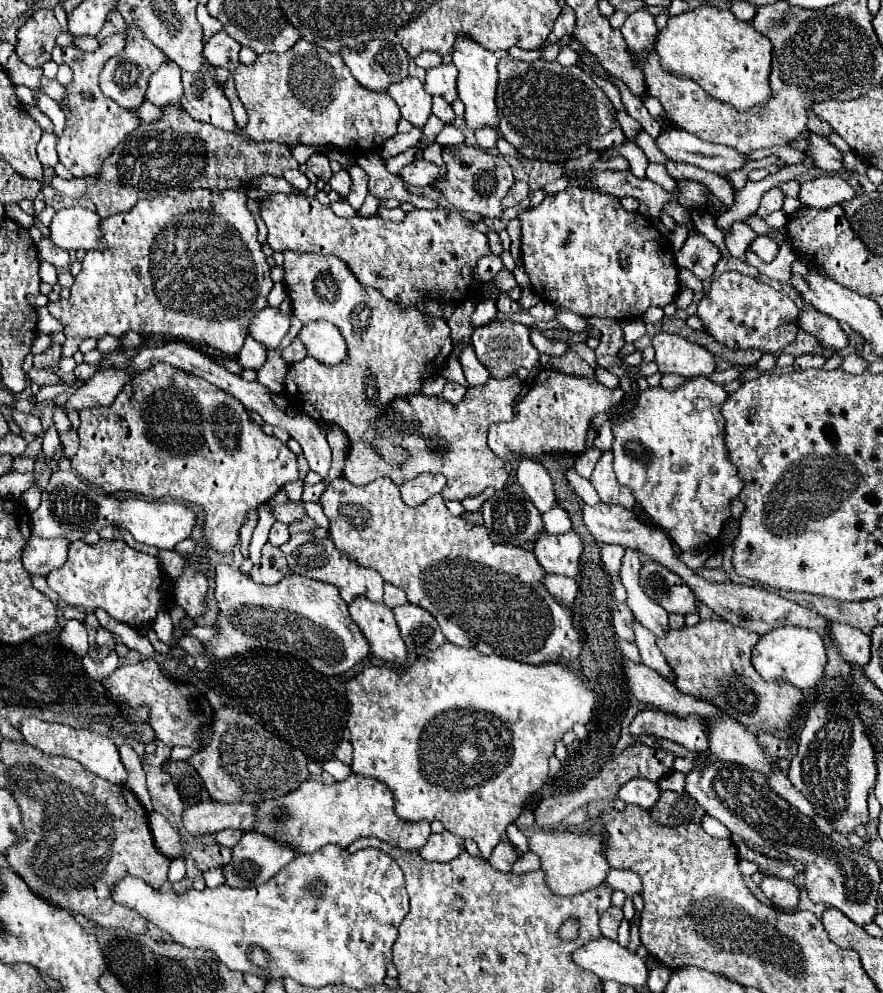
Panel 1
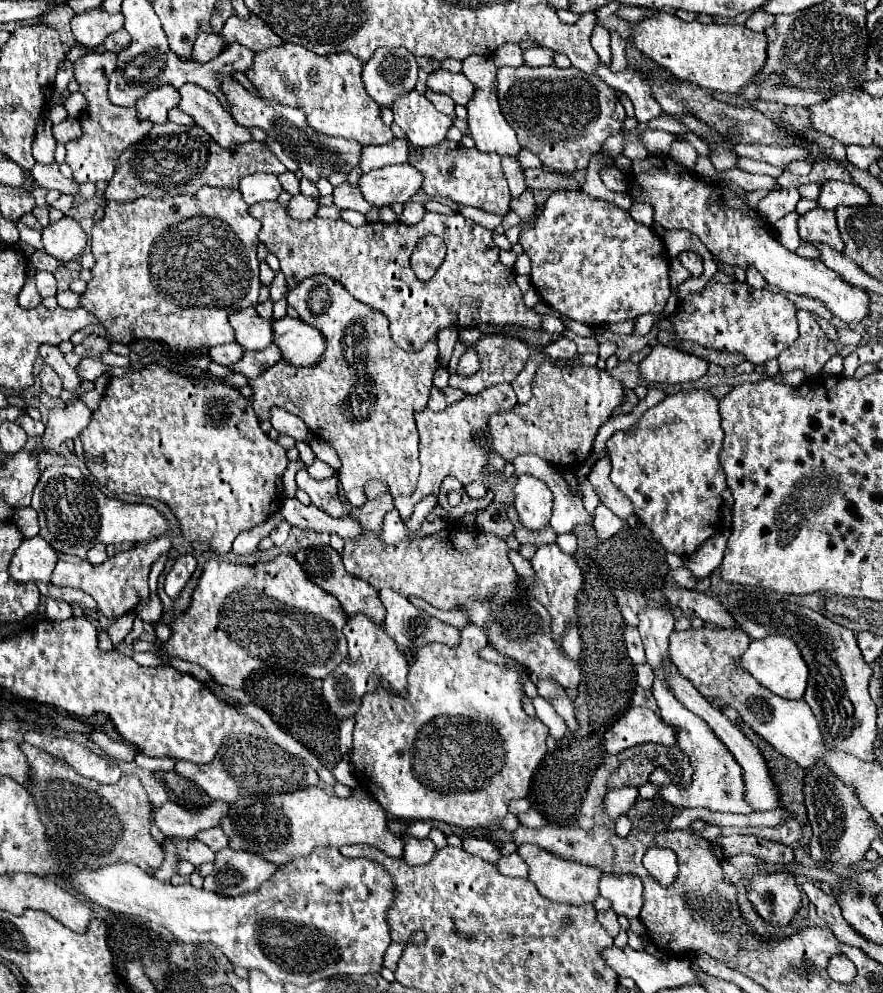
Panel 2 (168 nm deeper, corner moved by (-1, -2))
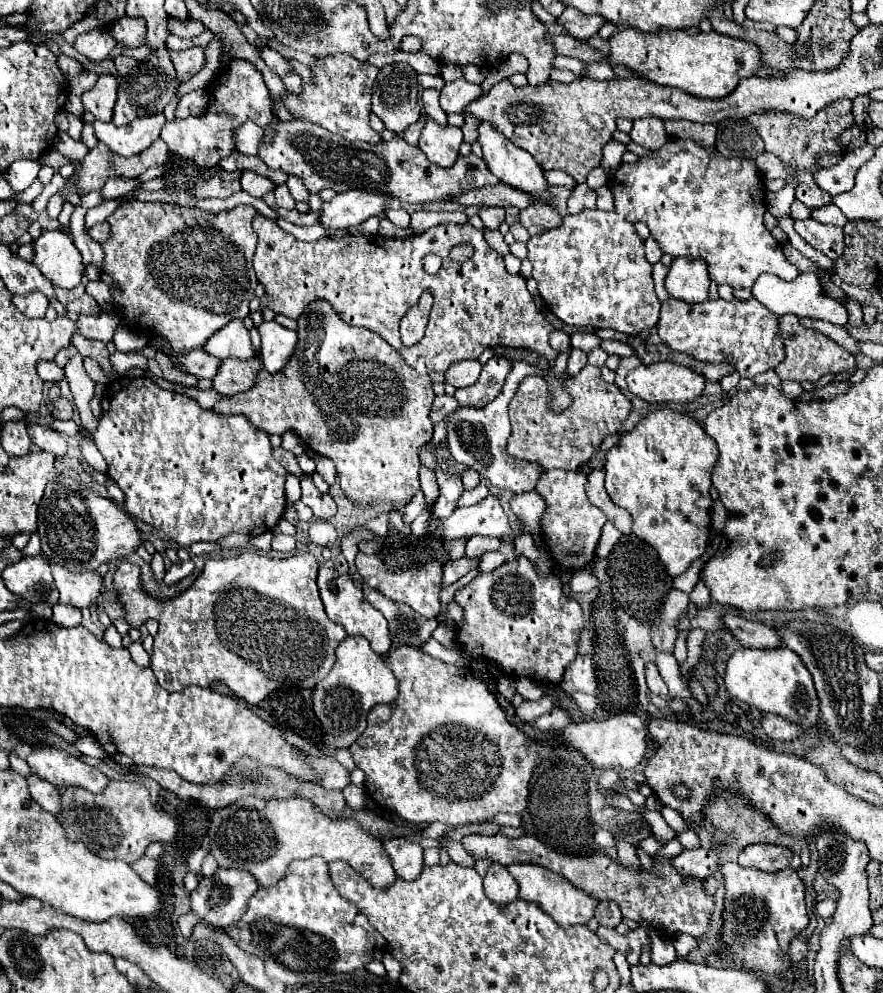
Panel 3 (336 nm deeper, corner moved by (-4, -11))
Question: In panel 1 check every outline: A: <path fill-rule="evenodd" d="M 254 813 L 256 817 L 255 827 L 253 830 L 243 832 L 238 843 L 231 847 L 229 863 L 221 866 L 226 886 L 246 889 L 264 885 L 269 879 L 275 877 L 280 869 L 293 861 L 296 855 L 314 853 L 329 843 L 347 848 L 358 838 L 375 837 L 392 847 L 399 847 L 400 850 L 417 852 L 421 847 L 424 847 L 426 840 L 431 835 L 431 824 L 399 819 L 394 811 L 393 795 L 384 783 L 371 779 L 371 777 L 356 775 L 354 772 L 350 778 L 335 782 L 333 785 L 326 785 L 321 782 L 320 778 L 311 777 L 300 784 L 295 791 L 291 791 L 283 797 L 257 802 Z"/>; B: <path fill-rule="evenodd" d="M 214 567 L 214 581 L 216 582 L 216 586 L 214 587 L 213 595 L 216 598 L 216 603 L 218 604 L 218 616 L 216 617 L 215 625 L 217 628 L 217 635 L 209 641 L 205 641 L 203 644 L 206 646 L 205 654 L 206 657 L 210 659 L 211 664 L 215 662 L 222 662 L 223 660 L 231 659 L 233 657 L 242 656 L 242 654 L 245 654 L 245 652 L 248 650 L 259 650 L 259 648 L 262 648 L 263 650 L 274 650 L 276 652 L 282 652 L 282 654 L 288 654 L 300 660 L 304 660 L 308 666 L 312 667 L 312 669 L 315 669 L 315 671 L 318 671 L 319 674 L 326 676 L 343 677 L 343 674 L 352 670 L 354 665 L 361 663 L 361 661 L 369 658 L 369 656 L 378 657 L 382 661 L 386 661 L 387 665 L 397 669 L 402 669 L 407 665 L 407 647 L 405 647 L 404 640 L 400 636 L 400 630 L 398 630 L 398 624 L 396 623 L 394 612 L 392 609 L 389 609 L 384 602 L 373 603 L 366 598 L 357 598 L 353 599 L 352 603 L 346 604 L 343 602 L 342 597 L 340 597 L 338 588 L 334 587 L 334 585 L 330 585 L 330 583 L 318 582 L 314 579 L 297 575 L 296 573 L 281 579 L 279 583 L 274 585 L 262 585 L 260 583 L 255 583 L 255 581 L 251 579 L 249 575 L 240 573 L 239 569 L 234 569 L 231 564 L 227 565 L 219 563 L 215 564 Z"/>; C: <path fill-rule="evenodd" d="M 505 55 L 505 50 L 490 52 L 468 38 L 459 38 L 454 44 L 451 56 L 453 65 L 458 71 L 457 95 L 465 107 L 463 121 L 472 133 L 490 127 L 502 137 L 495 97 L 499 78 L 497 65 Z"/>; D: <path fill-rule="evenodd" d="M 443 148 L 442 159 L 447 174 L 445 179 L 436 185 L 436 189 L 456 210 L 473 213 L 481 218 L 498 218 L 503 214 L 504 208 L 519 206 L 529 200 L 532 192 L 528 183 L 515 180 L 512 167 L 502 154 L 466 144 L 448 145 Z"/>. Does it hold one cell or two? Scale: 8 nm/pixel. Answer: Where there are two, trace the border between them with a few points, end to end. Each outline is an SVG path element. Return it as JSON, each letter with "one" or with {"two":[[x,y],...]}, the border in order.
{"A":{"two":[[252,830],[265,834],[280,844],[289,846],[296,854]]},"B":{"two":[[349,604],[349,616],[365,639],[370,655]]},"C":"one","D":{"two":[[515,180],[501,199],[503,208]]}}

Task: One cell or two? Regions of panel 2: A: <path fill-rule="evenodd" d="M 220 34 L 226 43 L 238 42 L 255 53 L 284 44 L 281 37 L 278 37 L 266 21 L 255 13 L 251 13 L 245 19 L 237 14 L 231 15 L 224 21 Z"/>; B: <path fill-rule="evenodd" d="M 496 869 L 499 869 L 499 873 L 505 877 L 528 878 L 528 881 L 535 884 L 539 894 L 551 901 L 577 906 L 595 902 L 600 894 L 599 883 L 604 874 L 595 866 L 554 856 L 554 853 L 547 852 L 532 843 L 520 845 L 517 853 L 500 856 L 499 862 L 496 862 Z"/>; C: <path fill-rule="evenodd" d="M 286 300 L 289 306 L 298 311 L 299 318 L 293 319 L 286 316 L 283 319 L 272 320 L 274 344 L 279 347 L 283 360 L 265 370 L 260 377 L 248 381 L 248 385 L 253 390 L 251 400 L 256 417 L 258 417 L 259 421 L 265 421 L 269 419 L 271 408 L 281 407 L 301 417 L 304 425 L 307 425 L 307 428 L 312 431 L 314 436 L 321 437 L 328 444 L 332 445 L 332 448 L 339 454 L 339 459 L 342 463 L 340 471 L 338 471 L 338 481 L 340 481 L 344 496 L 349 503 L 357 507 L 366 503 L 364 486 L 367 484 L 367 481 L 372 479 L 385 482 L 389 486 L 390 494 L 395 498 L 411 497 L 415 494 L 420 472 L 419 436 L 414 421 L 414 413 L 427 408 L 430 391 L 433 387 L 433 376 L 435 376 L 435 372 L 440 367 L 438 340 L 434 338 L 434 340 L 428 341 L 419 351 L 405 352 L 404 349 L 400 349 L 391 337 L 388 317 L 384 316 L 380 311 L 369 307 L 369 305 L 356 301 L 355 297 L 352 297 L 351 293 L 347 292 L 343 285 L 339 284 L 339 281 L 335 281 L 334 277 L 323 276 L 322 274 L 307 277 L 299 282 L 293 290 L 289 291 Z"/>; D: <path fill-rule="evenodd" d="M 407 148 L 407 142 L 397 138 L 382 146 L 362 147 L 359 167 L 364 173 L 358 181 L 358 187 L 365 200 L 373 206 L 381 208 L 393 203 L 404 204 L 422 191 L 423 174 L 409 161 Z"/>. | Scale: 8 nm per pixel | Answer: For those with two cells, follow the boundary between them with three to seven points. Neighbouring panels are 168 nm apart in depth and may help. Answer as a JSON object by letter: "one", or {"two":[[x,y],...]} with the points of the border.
{"A":"one","B":{"two":[[518,852],[518,855],[527,865],[528,877]]},"C":{"two":[[299,318],[322,334],[326,349],[321,360],[313,366],[297,366],[283,360]]},"D":{"two":[[409,161],[390,163],[364,172]]}}

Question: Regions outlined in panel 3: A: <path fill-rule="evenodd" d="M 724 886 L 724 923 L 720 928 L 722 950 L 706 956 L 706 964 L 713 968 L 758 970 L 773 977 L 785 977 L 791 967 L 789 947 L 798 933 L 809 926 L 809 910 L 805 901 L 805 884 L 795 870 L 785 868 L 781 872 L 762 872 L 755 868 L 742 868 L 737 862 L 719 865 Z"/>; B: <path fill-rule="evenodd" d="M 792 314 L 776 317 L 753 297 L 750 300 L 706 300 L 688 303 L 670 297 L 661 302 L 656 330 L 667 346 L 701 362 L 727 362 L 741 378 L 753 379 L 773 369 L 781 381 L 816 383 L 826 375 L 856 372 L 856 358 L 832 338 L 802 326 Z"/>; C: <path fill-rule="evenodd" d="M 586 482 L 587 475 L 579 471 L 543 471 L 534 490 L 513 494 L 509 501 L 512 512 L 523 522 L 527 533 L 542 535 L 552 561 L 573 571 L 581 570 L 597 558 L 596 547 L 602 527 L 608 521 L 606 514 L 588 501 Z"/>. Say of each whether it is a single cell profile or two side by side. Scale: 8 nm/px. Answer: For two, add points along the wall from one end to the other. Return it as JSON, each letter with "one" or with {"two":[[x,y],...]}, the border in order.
{"A":"one","B":{"two":[[778,317],[778,335],[783,343],[784,356],[773,369]]},"C":{"two":[[534,489],[546,505],[540,519],[540,532],[542,534]]}}

